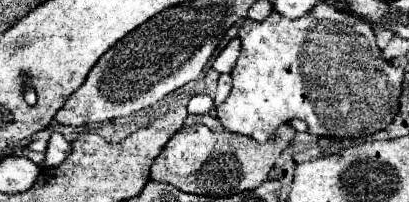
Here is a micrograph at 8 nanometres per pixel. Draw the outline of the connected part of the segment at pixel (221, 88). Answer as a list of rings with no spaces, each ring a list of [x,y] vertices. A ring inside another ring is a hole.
[[[221,74],[219,76],[219,86],[217,86],[217,94],[215,94],[215,104],[223,104],[223,100],[229,96],[231,92],[231,76],[229,74]]]

